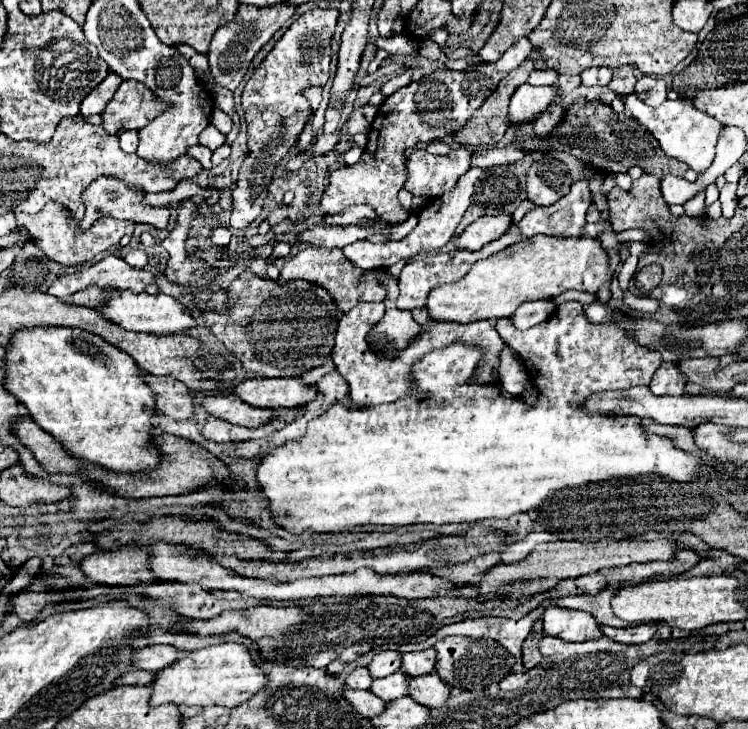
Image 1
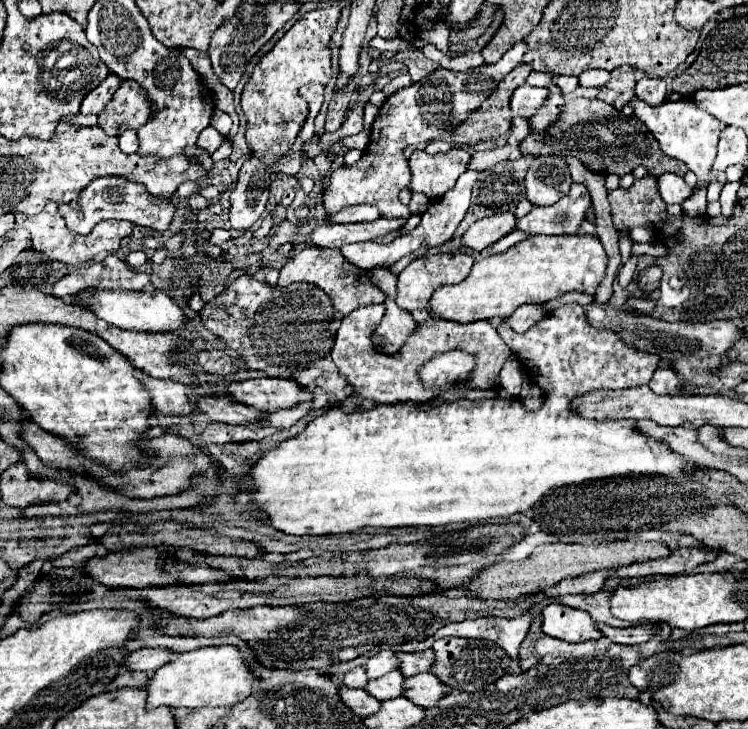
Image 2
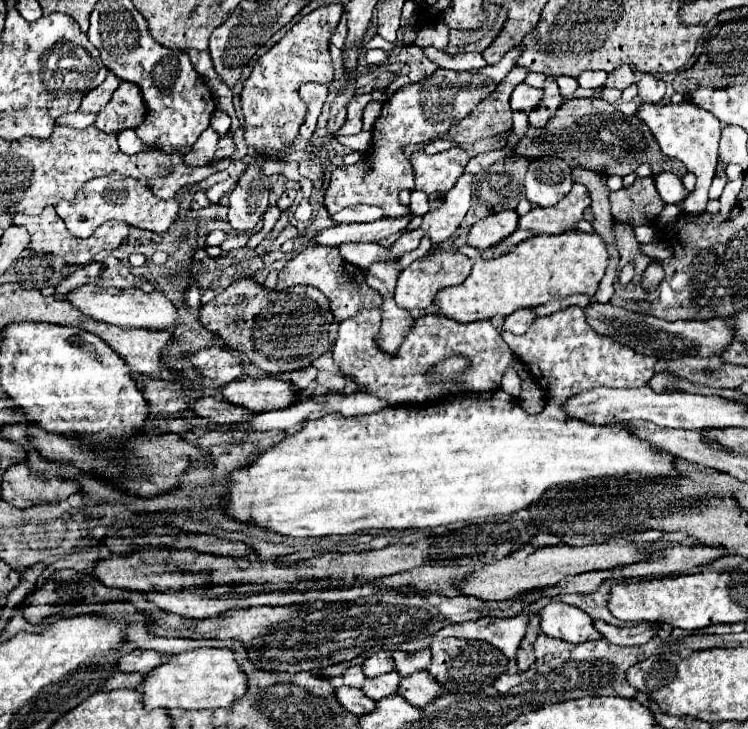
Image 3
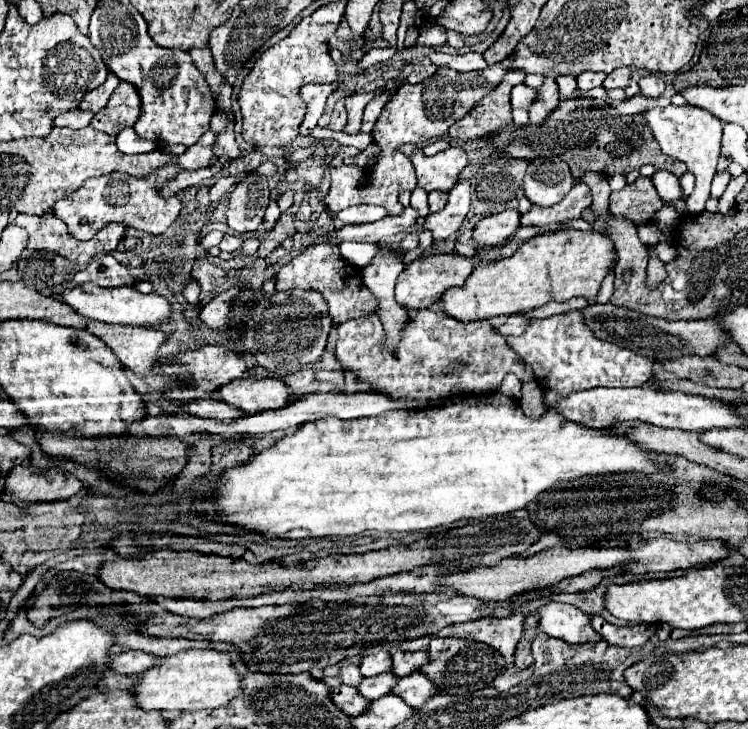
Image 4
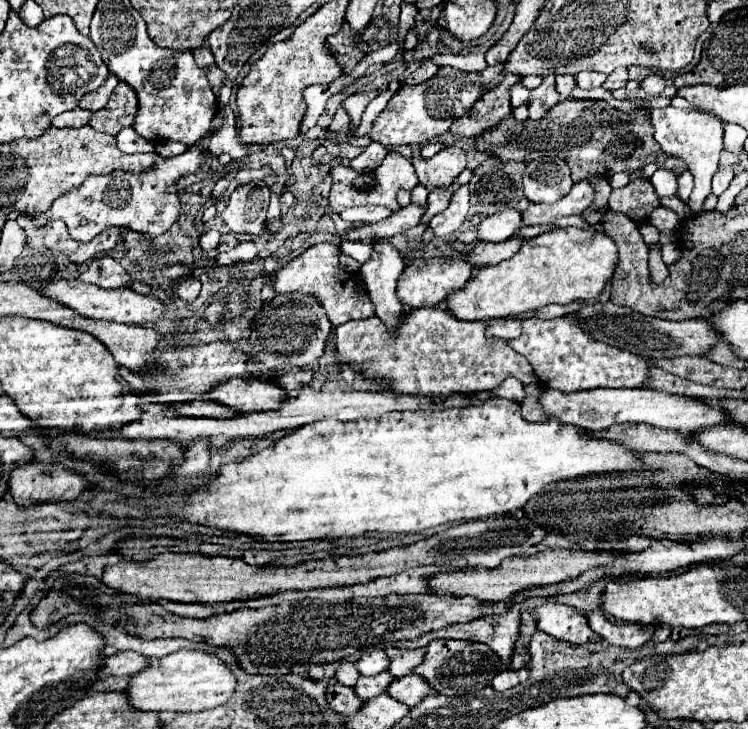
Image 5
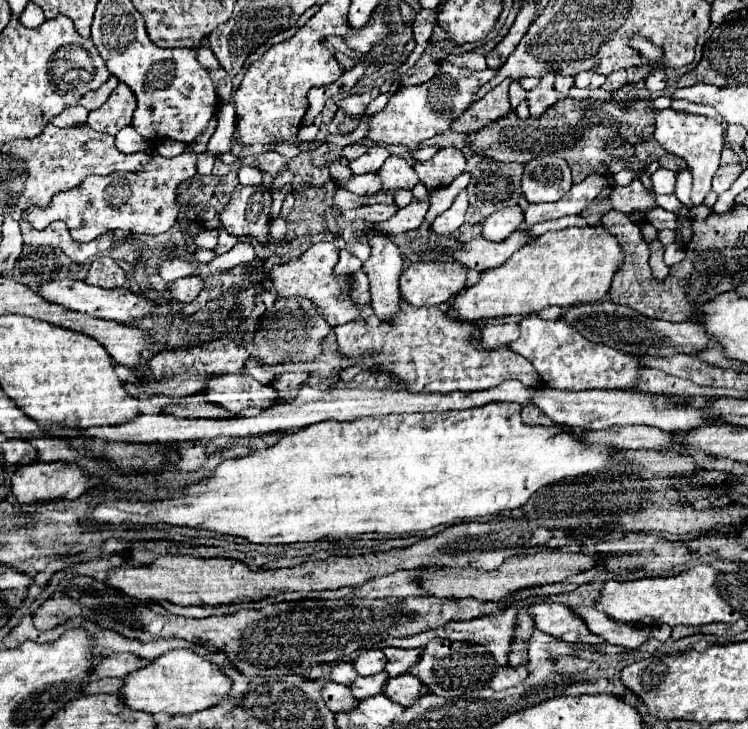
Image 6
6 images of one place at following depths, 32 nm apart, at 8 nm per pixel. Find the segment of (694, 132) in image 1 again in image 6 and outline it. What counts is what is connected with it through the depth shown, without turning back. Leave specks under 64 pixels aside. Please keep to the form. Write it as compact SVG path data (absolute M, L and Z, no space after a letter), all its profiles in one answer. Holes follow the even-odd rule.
M672 108L668 110L660 110L656 116L656 132L654 138L672 154L680 156L686 160L692 176L694 176L694 186L692 186L692 202L694 204L702 204L704 196L710 190L710 182L714 172L720 166L720 152L724 146L722 140L724 128L718 120L708 118L708 116L700 116L700 114L688 114L688 112L676 112Z

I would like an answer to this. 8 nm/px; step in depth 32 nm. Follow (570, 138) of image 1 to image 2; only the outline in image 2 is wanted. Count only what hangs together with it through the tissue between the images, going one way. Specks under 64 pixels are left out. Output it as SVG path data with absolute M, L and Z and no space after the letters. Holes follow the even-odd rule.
M576 98L562 106L558 118L550 124L546 132L534 132L520 142L520 152L524 156L574 156L578 158L588 170L598 174L630 174L636 166L644 164L652 176L660 176L664 172L674 172L678 176L686 174L684 164L680 160L672 160L660 152L656 138L648 128L636 118L606 118L606 102L594 98Z

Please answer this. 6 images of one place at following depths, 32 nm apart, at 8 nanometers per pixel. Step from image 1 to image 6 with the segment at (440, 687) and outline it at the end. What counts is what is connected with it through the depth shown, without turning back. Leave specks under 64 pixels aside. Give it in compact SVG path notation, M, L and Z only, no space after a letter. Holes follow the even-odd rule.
M402 674L396 678L388 678L388 682L382 688L382 694L400 706L408 706L412 704L412 700L420 698L420 694L426 694L426 692L422 684L414 680L412 674Z

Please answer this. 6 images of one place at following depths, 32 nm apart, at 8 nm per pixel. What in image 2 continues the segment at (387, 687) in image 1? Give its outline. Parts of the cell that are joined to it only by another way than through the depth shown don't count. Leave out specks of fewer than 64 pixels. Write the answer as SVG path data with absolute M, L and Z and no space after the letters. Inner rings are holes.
M390 672L386 676L380 676L376 680L368 680L366 684L366 692L370 696L374 696L376 700L388 700L392 696L402 696L400 688L402 688L402 682L404 682L404 676L400 676L400 672Z

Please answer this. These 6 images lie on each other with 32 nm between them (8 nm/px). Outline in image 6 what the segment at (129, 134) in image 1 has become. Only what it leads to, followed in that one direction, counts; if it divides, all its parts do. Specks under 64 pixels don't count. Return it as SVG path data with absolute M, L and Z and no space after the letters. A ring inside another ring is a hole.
M126 126L116 134L116 148L124 154L134 154L134 152L148 152L148 142L132 128Z

